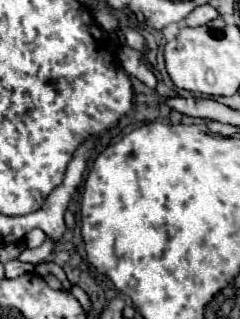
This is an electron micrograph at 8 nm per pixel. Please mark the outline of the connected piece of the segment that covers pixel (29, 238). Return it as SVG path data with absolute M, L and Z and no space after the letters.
M34 228L34 230L30 230L30 232L24 236L24 244L26 244L28 248L38 248L38 246L44 242L44 238L46 238L46 234L44 234L40 228Z

